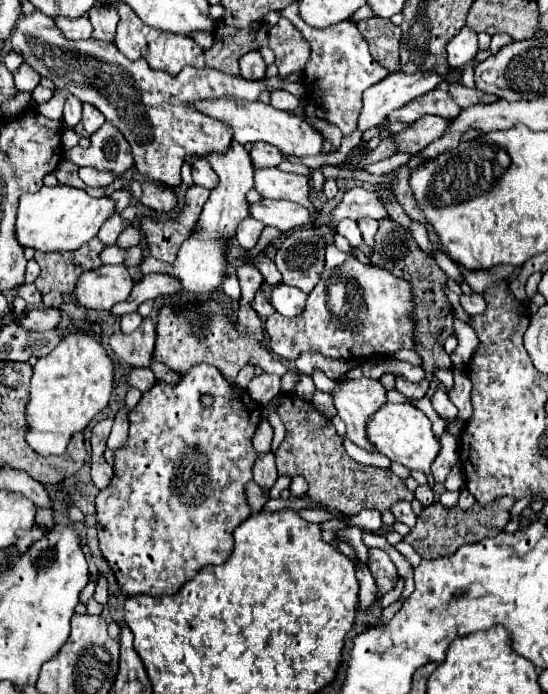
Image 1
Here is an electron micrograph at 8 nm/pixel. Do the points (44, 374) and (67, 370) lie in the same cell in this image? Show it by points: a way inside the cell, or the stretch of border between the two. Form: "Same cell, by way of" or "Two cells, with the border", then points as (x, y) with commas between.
Same cell, by way of (55, 369)

